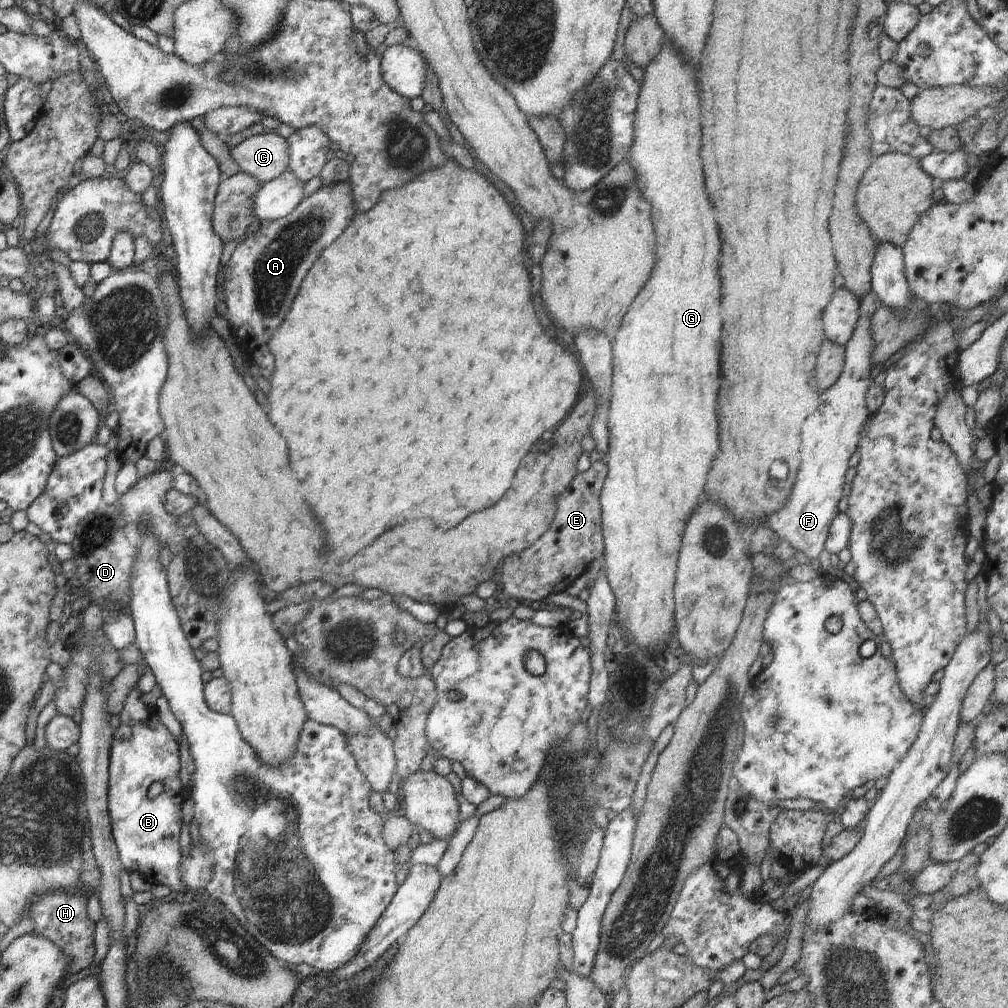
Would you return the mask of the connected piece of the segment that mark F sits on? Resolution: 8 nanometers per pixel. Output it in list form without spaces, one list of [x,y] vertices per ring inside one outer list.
[[[872,290],[859,300],[858,322],[852,338],[845,344],[845,363],[838,380],[828,390],[820,393],[820,406],[802,424],[802,444],[800,444],[800,470],[792,486],[792,494],[784,508],[766,516],[763,525],[771,527],[780,541],[786,541],[798,550],[803,561],[816,560],[829,535],[832,519],[838,514],[838,502],[844,490],[848,460],[857,451],[860,430],[864,421],[870,417],[866,407],[866,392],[874,378],[870,376],[873,368],[872,352],[874,340],[870,332],[870,320],[878,310],[879,299]]]

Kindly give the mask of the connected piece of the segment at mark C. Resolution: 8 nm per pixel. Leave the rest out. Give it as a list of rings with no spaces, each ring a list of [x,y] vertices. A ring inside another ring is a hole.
[[[274,131],[263,132],[252,136],[240,144],[230,149],[232,160],[240,167],[240,172],[250,174],[258,182],[268,182],[277,176],[284,174],[288,170],[290,154],[288,154],[288,144],[284,137],[277,135]]]

